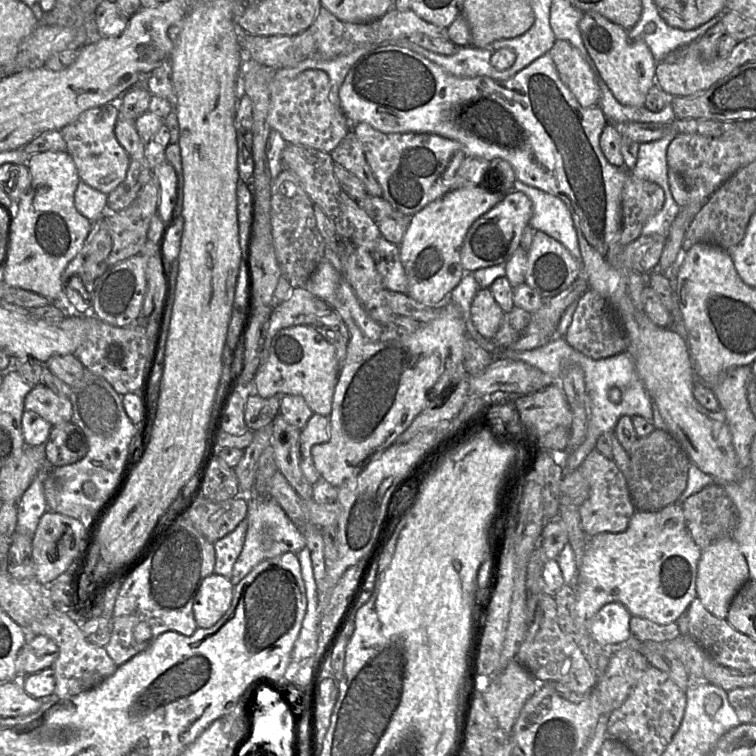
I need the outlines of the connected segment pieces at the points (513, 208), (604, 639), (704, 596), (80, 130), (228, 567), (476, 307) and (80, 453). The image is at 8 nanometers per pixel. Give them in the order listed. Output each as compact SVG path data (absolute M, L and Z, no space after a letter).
M510 191L492 209L479 217L469 228L461 248L461 264L465 272L506 264L520 247L524 229L533 214L530 198L520 191Z
M618 602L604 605L593 617L591 636L599 645L618 644L630 640L631 614Z
M732 536L720 538L702 550L697 566L697 598L715 617L726 619L733 598L748 580L749 570L746 558Z
M111 103L82 112L76 120L63 127L60 132L67 145L80 180L92 188L109 195L125 179L131 158L115 135L115 125L120 109Z
M244 519L232 532L214 543L214 574L231 579L233 566L243 549L247 528L247 520Z
M480 288L471 304L471 318L479 334L492 339L498 332L504 316L489 288Z
M72 422L53 426L44 446L47 460L55 467L81 460L89 449L84 431Z

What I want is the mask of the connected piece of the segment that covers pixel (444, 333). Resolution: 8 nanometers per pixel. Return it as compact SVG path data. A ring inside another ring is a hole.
M323 259L304 288L326 302L344 321L349 343L335 388L329 415L330 439L312 447L312 457L321 479L339 488L354 480L372 458L392 446L427 406L427 394L445 371L463 362L466 323L451 301L440 316L423 323L415 332L393 341L369 340L341 300L341 273Z

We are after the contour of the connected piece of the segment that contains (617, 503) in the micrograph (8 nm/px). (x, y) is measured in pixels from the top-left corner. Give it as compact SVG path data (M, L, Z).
M596 449L585 458L578 470L589 484L589 497L579 506L581 527L588 538L600 533L624 532L631 517L635 513L626 477L620 471L616 463L604 457Z

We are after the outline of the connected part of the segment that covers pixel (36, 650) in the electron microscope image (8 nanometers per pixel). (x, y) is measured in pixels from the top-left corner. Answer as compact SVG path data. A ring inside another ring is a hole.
M29 635L28 640L19 650L15 662L19 677L51 667L59 654L54 640L45 635Z

